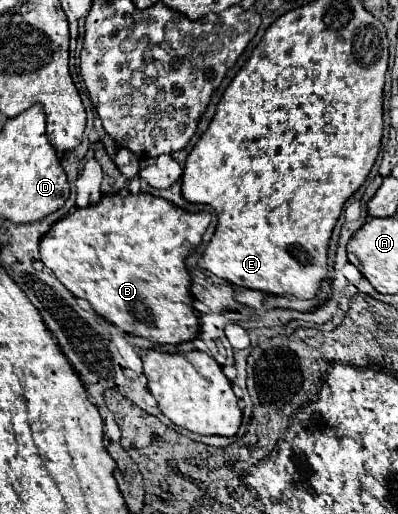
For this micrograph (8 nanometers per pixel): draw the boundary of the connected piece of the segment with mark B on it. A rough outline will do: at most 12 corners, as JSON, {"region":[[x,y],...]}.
{"region":[[111,193],[41,259],[111,325],[195,339],[185,259],[209,213]]}

